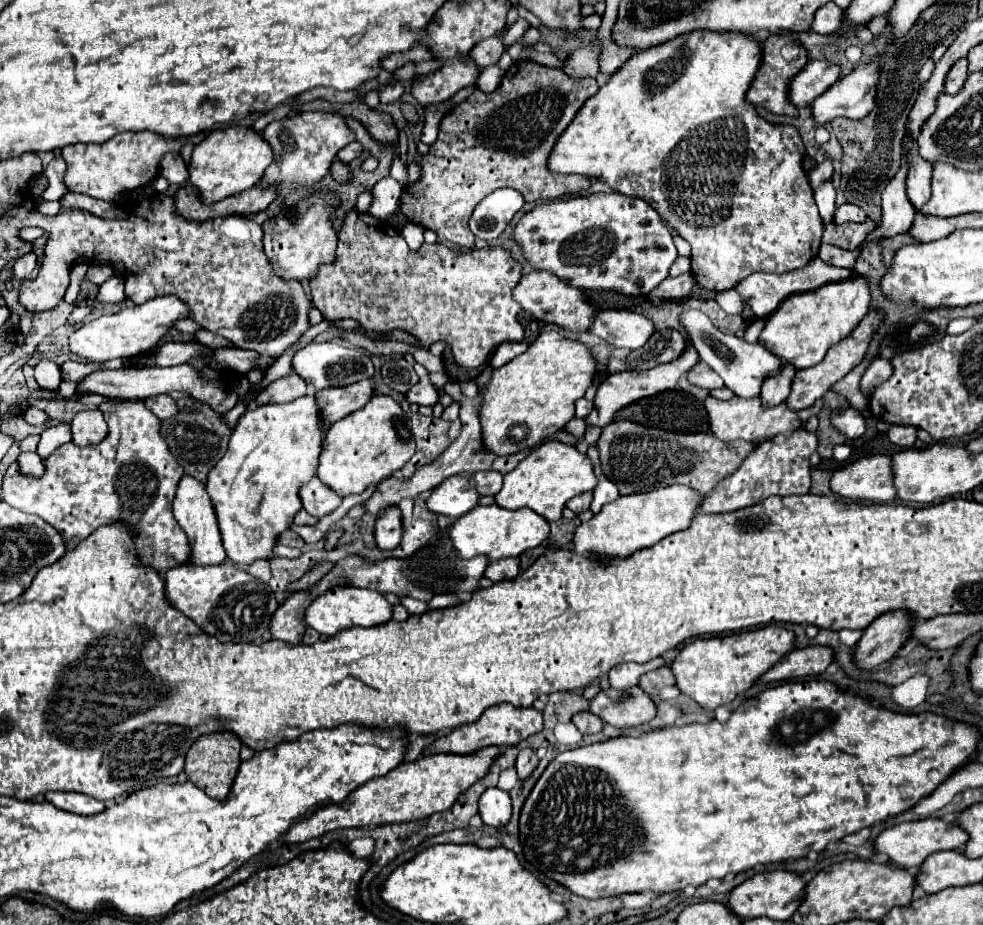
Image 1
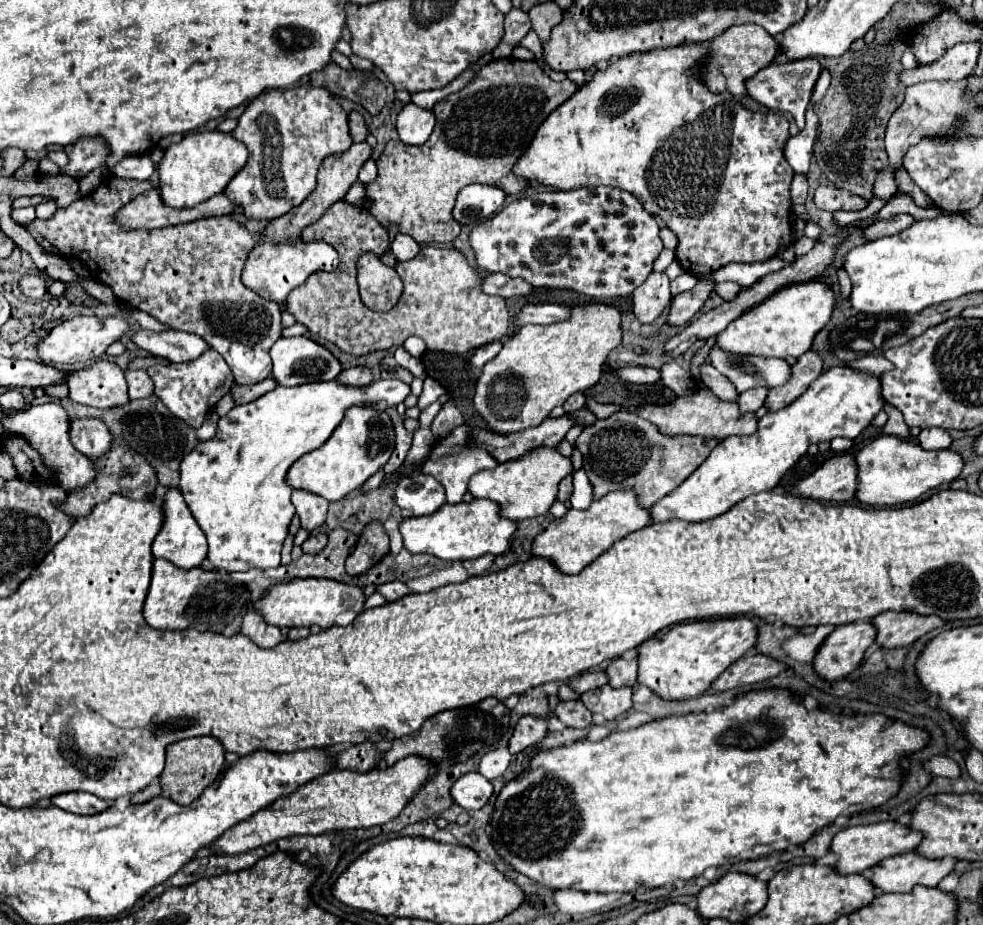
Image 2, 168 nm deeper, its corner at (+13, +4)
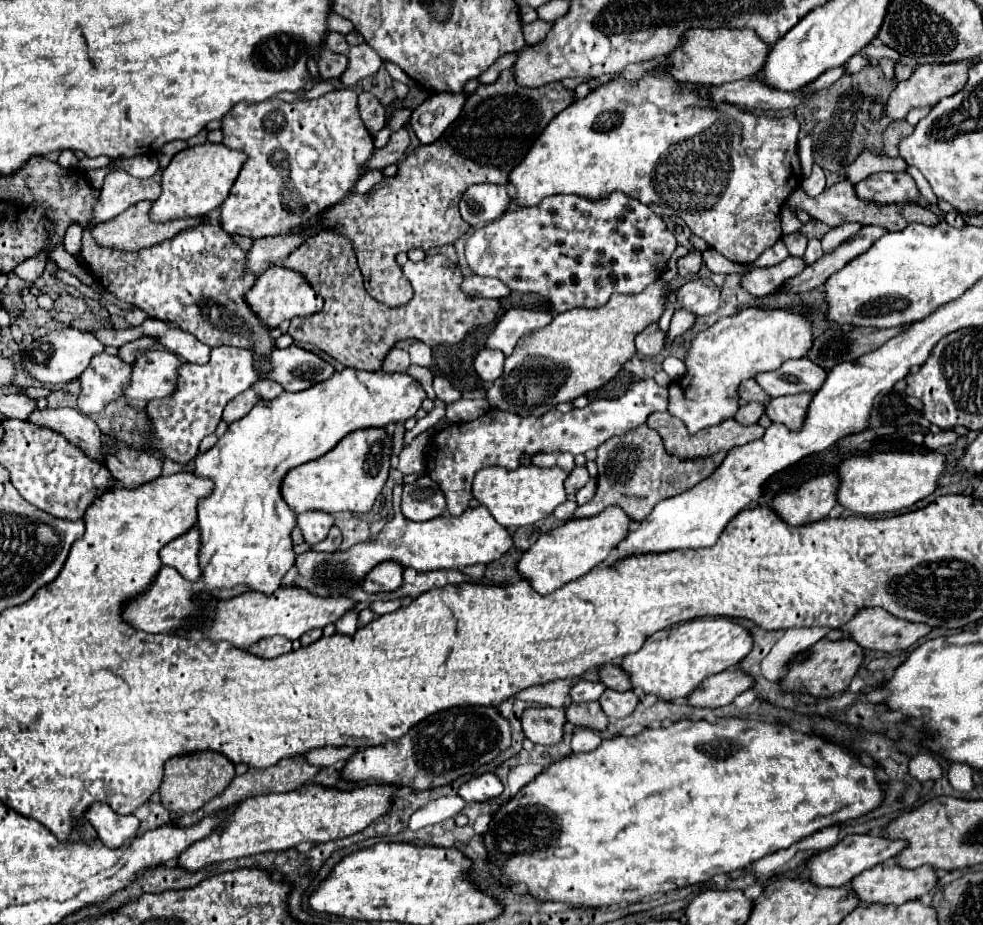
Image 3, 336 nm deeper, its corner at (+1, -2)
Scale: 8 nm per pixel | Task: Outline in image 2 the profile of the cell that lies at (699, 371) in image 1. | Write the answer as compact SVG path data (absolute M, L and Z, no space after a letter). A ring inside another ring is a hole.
M704 363L704 365L700 367L700 375L702 375L704 383L708 385L708 389L710 389L716 397L720 397L720 399L724 399L724 401L736 401L736 399L738 399L738 391L736 391L736 387L732 385L732 381L730 381L728 377L724 377L720 371L716 371L710 363Z

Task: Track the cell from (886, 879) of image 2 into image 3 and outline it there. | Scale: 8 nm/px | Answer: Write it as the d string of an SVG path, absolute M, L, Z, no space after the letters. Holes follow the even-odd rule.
M882 863L882 865L876 865L876 867L860 873L858 877L854 877L852 889L856 891L856 895L864 903L902 905L906 901L920 899L922 895L926 895L928 891L932 891L932 887L936 887L936 883L938 883L936 869L930 869L928 865L918 867L918 869L902 869L898 863Z

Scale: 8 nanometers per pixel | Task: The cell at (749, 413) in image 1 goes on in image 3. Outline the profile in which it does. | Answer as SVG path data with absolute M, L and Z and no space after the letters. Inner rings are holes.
M652 413L648 417L648 427L656 429L664 441L664 447L672 453L672 455L678 455L678 457L708 457L710 453L716 453L716 451L730 451L738 445L744 445L748 441L754 441L758 437L762 437L764 429L756 423L756 425L740 425L738 421L734 419L726 419L718 425L710 425L698 433L690 433L686 429L686 425L682 425L682 421L678 421L676 417L670 417L670 413Z

